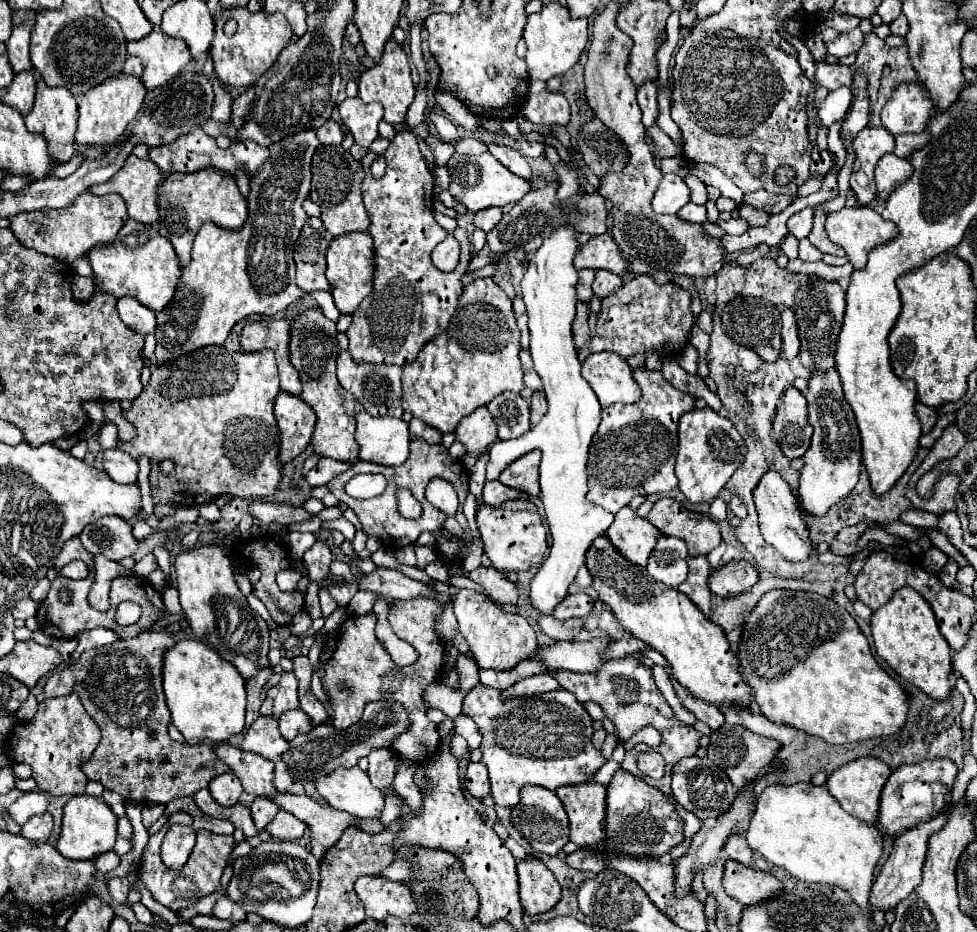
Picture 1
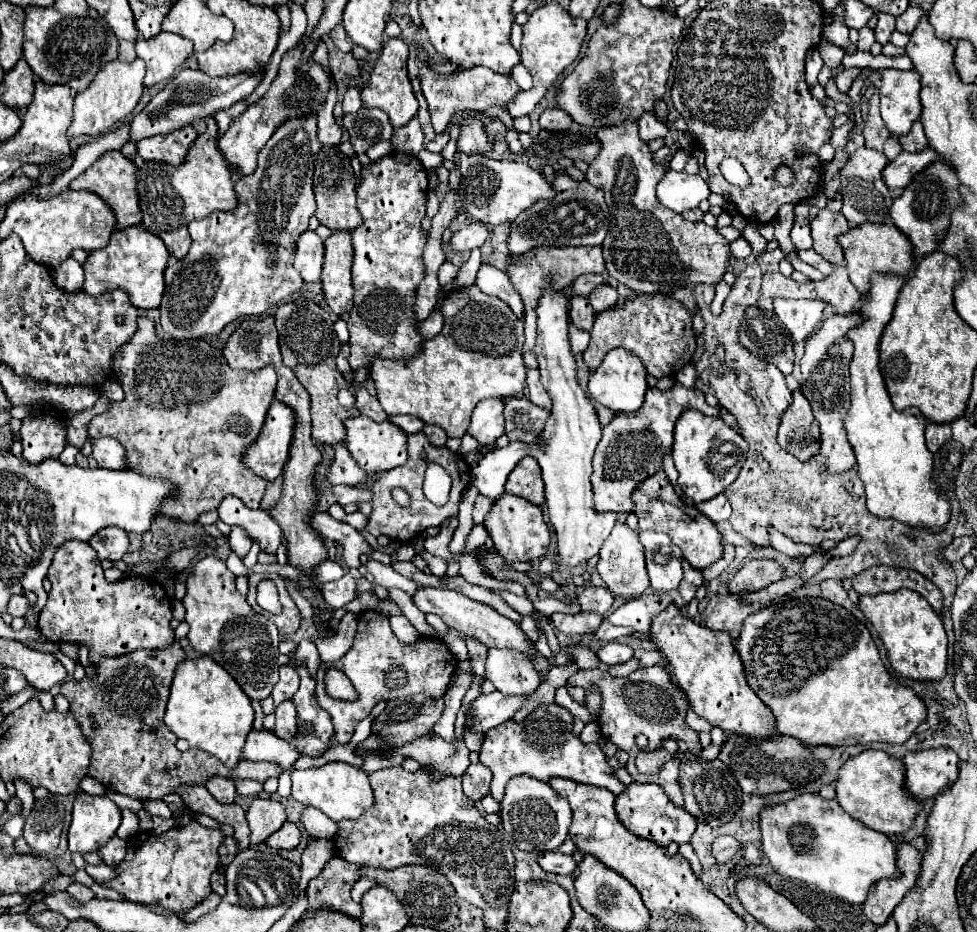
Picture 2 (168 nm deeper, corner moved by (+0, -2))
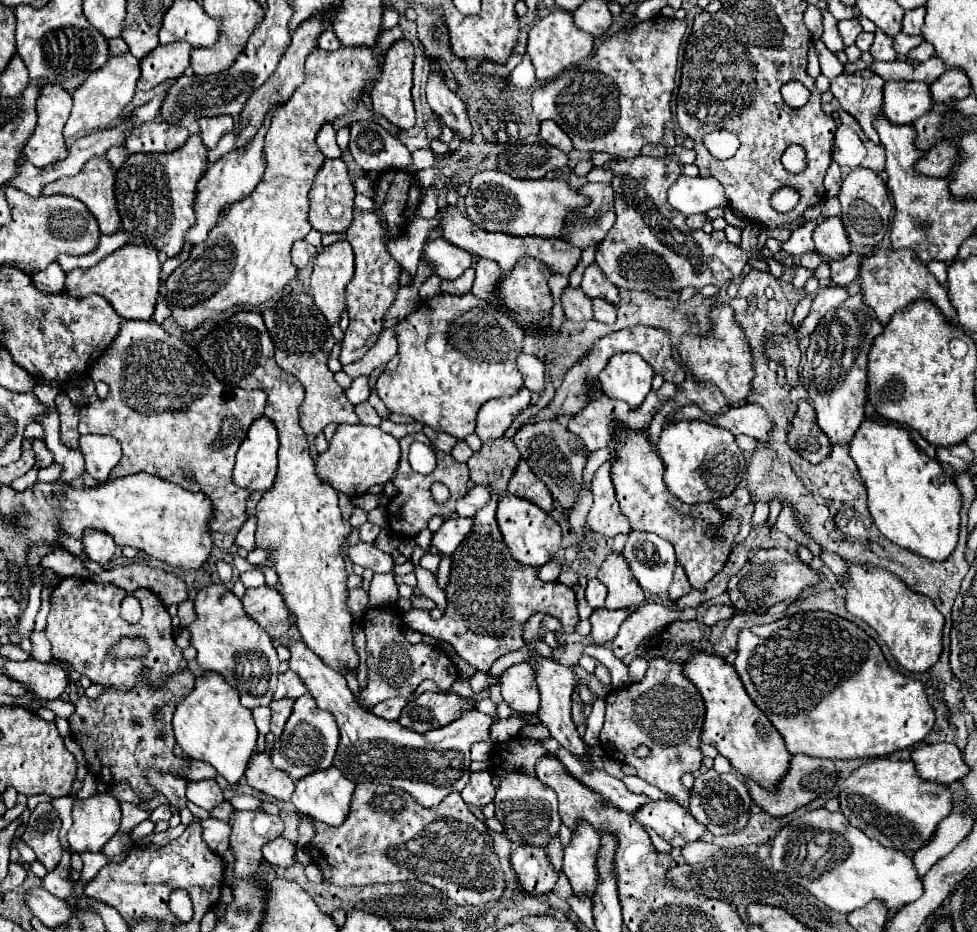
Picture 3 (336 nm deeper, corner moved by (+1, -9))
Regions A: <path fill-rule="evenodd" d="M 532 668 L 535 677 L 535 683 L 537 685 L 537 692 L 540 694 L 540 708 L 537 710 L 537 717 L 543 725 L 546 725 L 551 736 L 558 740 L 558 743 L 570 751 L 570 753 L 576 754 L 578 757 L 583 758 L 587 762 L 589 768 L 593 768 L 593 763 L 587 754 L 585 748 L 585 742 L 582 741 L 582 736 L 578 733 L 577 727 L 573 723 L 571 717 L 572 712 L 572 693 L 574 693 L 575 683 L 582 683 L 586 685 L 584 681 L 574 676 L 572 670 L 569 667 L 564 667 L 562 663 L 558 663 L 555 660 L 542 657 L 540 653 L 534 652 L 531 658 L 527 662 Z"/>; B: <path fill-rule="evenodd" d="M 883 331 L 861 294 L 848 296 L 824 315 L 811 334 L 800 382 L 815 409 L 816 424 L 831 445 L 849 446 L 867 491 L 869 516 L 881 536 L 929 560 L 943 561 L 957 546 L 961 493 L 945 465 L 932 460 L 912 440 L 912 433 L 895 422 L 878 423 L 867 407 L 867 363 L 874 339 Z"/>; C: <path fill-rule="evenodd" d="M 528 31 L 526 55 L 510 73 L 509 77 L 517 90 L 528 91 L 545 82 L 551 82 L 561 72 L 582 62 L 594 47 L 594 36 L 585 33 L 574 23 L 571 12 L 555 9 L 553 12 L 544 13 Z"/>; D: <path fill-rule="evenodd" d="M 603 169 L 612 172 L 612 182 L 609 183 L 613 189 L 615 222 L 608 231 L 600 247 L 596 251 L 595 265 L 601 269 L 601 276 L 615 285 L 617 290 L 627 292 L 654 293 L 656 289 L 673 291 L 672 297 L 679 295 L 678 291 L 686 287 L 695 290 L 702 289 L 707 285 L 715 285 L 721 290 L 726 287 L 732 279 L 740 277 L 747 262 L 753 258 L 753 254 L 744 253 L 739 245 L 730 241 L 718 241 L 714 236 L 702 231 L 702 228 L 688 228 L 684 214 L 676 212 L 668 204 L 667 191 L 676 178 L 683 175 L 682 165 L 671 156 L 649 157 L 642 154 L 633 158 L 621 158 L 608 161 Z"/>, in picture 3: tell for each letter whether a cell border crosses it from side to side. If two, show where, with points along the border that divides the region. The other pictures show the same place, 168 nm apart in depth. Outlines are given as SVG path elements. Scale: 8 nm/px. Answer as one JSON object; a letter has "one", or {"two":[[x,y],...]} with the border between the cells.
{"A":"one","B":{"two":[[868,411],[851,438],[849,445]]},"C":{"two":[[528,56],[534,70],[538,83]]},"D":"one"}

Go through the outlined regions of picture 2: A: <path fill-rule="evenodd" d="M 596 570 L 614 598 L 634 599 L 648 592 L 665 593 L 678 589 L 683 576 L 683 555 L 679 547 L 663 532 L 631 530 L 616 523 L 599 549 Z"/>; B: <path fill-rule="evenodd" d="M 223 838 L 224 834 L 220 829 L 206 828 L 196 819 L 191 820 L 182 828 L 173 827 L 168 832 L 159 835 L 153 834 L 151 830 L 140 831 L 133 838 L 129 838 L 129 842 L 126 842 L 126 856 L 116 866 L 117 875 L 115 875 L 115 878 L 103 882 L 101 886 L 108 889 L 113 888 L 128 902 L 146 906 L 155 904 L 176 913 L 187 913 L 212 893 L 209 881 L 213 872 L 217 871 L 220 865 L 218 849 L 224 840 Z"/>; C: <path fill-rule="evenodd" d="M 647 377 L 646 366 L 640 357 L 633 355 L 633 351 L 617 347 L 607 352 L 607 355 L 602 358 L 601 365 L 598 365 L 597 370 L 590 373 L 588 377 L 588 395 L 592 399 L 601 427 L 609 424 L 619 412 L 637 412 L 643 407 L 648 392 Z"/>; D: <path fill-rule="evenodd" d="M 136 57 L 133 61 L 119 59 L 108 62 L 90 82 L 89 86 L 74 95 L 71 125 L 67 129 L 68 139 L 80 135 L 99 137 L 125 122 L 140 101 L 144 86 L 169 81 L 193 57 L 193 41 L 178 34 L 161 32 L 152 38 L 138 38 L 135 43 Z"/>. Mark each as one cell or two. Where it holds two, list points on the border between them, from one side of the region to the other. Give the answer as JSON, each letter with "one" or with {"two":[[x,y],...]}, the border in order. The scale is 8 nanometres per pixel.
{"A":{"two":[[638,531],[638,541],[642,546],[644,564],[651,591]]},"B":"one","C":{"two":[[592,401],[595,400],[599,404],[606,405],[617,413]]},"D":{"two":[[136,57],[139,57],[145,64],[144,85]]}}

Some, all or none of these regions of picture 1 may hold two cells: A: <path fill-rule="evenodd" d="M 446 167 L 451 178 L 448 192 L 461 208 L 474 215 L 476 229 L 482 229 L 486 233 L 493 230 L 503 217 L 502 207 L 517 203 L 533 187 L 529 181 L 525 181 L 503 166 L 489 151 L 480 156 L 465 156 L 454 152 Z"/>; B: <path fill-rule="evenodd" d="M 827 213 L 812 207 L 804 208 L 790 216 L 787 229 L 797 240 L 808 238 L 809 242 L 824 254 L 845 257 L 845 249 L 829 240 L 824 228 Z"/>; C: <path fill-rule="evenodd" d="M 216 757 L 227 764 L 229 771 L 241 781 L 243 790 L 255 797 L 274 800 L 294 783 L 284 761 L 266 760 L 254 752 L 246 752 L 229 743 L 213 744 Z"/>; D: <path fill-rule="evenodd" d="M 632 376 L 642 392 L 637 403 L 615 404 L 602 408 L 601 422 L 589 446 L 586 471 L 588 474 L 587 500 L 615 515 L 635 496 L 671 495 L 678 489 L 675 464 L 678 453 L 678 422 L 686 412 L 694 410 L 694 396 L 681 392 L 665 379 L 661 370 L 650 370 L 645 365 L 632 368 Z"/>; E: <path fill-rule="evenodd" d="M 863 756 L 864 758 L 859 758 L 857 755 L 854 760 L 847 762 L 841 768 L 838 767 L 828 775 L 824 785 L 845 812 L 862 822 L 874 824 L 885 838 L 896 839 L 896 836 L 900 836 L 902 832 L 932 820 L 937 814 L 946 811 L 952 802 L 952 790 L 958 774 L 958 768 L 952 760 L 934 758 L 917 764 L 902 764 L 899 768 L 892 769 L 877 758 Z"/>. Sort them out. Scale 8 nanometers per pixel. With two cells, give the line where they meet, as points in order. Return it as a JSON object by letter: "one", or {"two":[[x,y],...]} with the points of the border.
{"A":{"two":[[501,207],[485,207],[474,215]]},"B":{"two":[[815,208],[813,210],[812,226],[807,237]]},"C":{"two":[[274,761],[273,783],[278,791]]},"D":"one","E":{"two":[[892,769],[880,791],[877,817],[874,823]]}}

